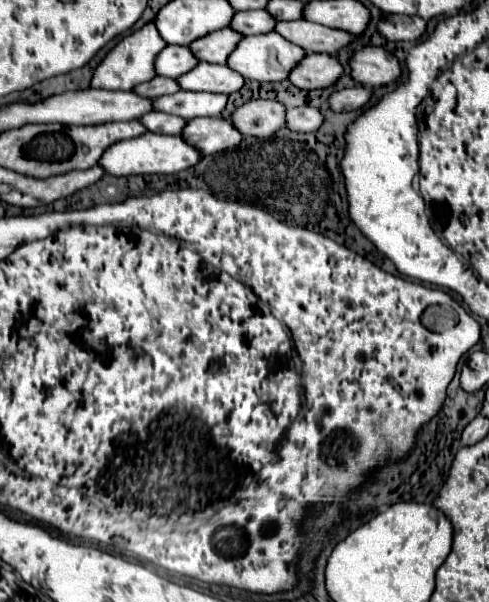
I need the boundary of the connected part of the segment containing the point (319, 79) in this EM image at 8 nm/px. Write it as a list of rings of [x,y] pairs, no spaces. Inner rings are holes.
[[[307,53],[289,73],[289,81],[299,89],[323,89],[333,85],[343,73],[343,67],[331,55]]]

